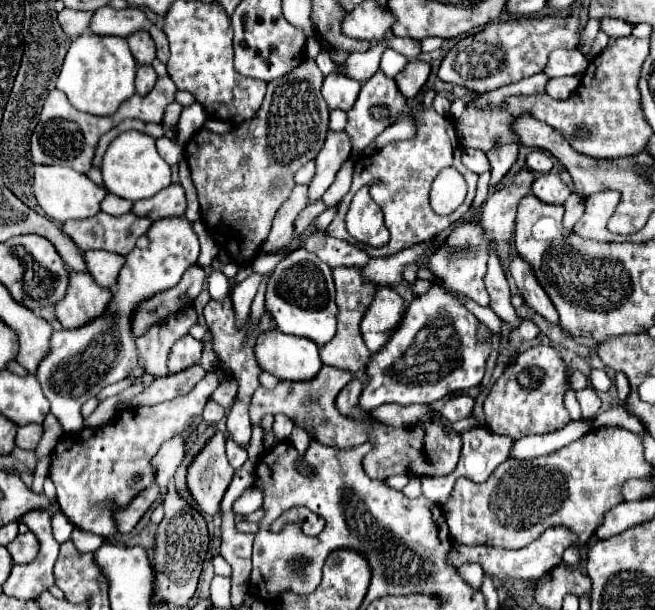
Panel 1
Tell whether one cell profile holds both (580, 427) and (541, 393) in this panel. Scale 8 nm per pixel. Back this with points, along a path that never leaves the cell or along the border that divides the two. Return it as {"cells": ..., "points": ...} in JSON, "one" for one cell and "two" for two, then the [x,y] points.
{"cells":"two","points":[[515,441],[529,435],[556,432],[556,430],[561,430],[564,426],[567,426],[571,421]]}

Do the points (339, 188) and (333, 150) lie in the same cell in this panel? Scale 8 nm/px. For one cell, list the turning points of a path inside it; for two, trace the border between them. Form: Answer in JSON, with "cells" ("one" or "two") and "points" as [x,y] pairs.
{"cells":"two","points":[[321,201],[326,190],[334,182],[342,164],[351,157]]}

